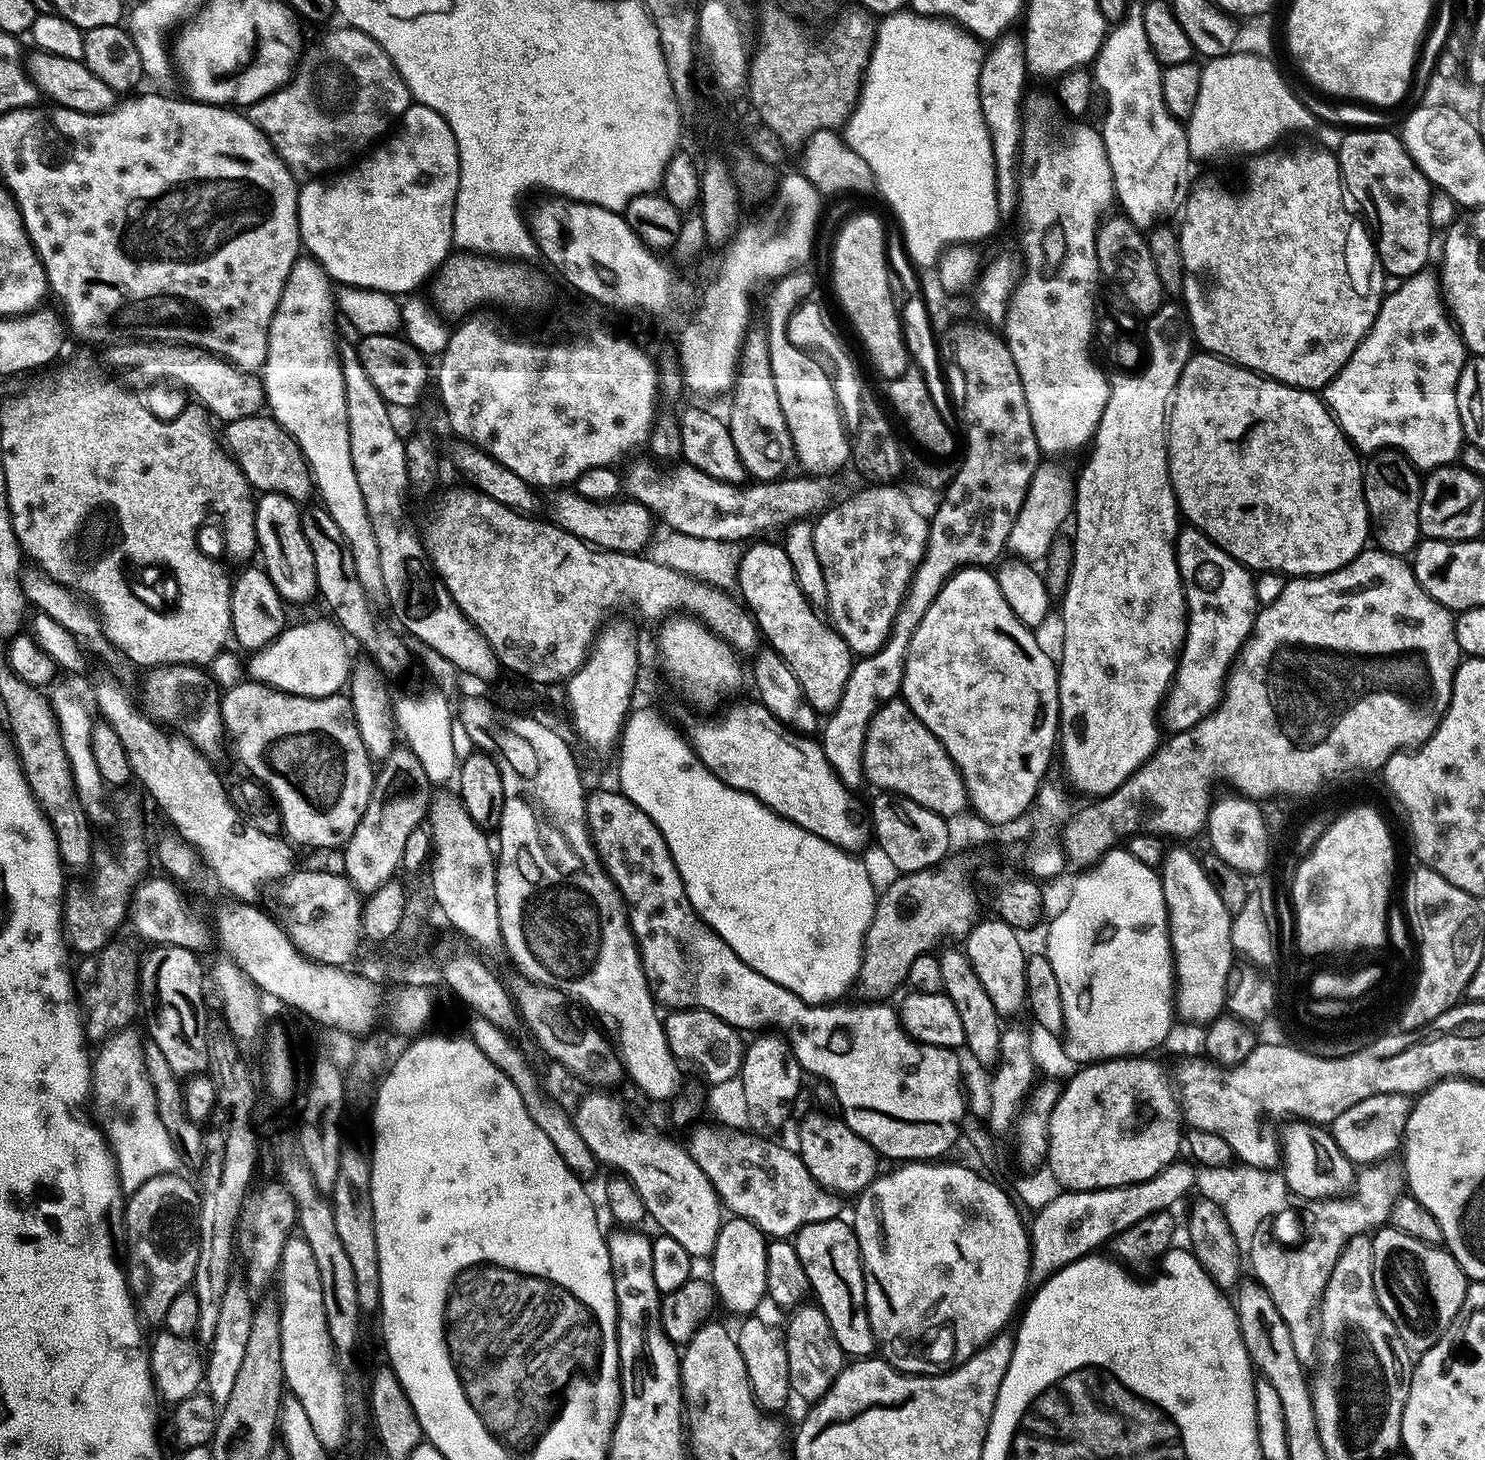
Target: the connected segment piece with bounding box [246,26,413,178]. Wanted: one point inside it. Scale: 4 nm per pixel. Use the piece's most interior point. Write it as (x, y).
(344, 94)

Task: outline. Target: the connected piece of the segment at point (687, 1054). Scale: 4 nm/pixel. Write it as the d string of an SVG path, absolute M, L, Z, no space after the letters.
M705 1008L672 1010L663 1017L664 1033L670 1050L681 1065L693 1064L708 1079L709 1085L727 1082L739 1077L744 1061L746 1040L741 1033L722 1018L710 1014Z

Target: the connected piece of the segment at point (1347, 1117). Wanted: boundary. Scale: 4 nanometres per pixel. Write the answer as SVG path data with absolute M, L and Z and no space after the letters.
M1402 1092L1374 1094L1350 1106L1350 1110L1342 1110L1342 1114L1338 1114L1338 1118L1331 1122L1331 1134L1344 1157L1351 1160L1353 1165L1376 1164L1379 1160L1386 1159L1395 1148L1397 1151L1401 1147L1404 1127L1408 1115L1412 1113L1413 1103L1413 1097Z

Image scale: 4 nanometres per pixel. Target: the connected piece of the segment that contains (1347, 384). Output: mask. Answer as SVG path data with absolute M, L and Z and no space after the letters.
M1425 270L1401 279L1400 285L1381 299L1370 330L1354 354L1350 354L1346 366L1342 366L1340 373L1322 390L1328 411L1357 452L1375 454L1391 450L1403 456L1417 470L1455 465L1466 443L1456 401L1456 387L1464 369L1466 349L1455 325L1446 315L1437 277L1433 273L1431 276L1430 272Z

